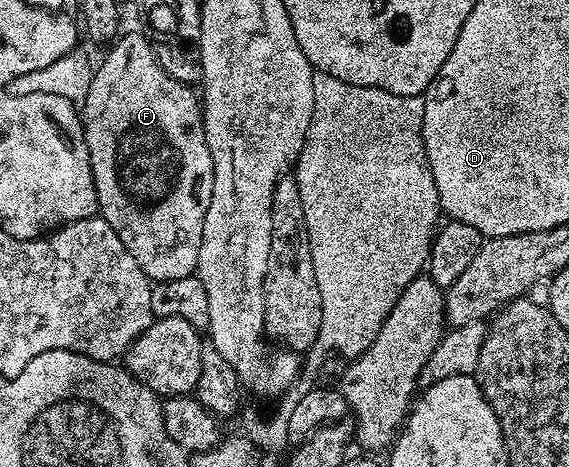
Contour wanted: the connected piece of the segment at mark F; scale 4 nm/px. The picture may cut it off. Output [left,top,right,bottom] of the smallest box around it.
[84,32,212,282]

